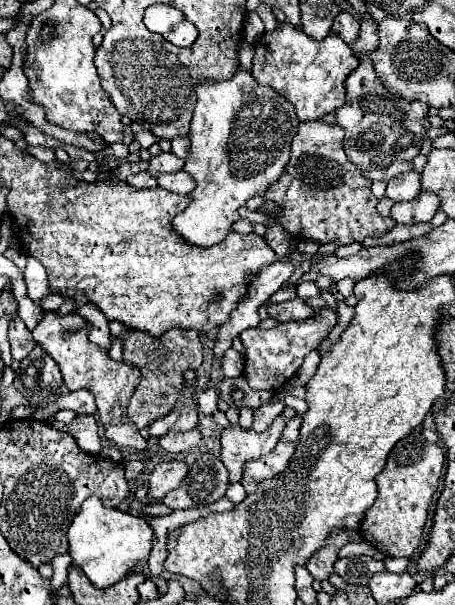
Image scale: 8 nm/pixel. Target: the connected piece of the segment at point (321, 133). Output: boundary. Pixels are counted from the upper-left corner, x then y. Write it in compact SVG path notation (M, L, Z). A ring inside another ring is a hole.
M306 121L298 127L298 135L290 147L290 161L284 169L284 175L272 185L264 197L252 197L246 207L256 211L264 201L272 201L282 207L280 223L294 239L308 239L320 245L336 243L362 243L366 237L382 237L396 223L392 217L382 217L376 211L378 199L372 195L368 177L348 161L344 147L344 129L340 125L328 125L324 121Z

